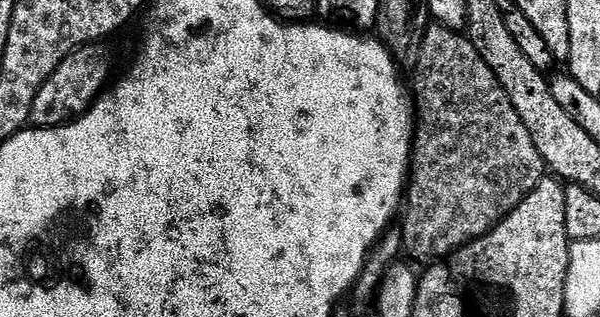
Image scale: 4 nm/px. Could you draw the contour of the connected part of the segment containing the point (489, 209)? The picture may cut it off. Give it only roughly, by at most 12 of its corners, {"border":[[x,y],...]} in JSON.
{"border":[[464,33],[421,35],[405,246],[485,237],[546,178]]}

